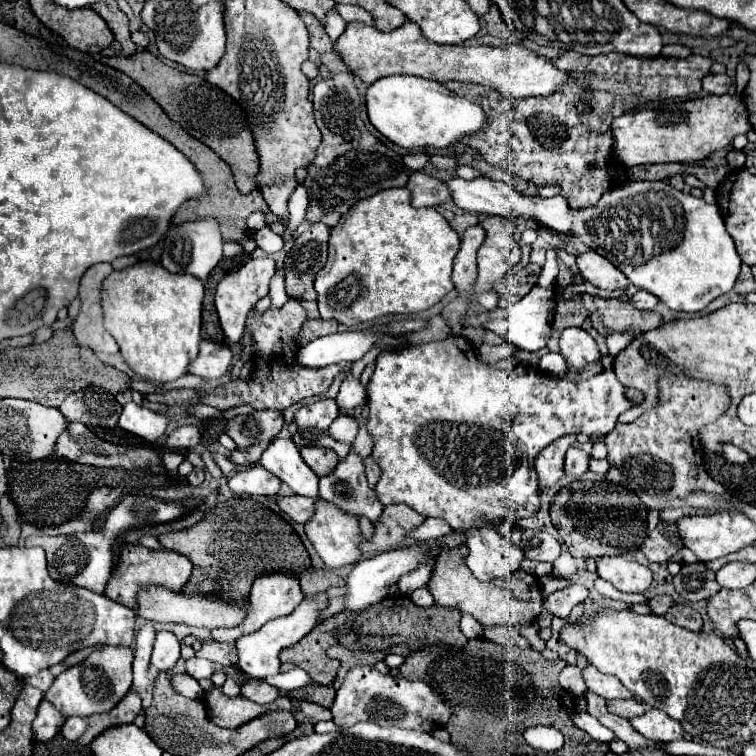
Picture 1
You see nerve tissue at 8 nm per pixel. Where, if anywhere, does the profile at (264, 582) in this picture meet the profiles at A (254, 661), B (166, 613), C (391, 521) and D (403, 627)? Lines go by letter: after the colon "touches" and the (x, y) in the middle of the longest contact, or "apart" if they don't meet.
A: touches (271, 619)
B: touches (234, 625)
C: apart
D: apart

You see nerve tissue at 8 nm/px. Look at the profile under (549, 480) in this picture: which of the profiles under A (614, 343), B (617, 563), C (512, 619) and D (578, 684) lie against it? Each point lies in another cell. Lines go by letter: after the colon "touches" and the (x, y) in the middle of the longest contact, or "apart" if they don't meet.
A: apart
B: apart
C: apart
D: apart

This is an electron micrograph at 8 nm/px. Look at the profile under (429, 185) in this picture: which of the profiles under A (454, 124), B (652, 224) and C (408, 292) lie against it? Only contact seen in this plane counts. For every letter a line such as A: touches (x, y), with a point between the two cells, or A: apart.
A: apart
B: touches (449, 190)
C: touches (414, 205)

